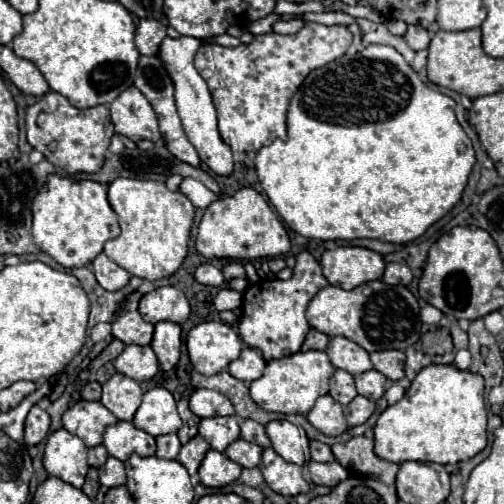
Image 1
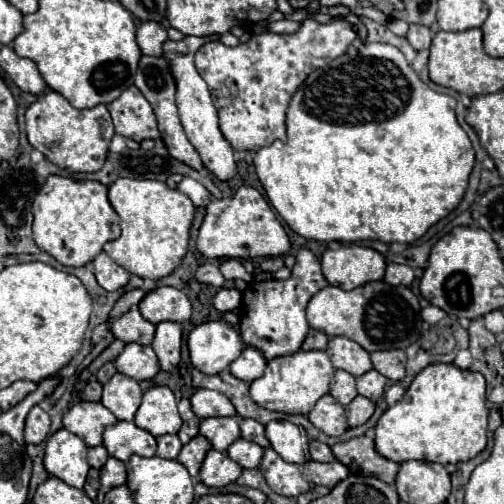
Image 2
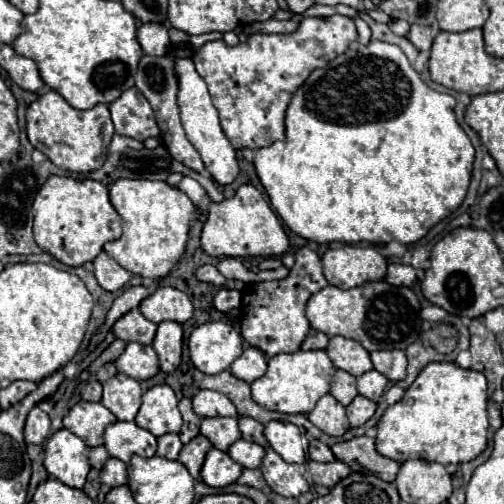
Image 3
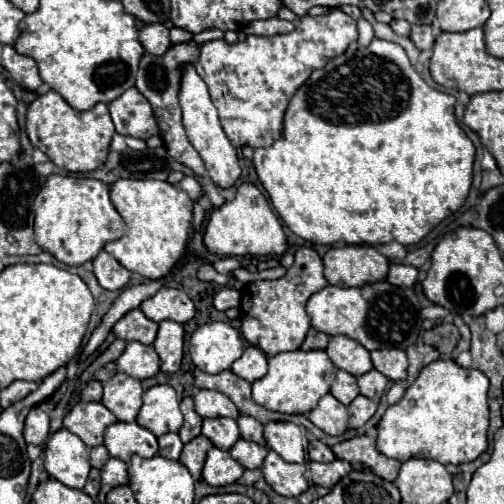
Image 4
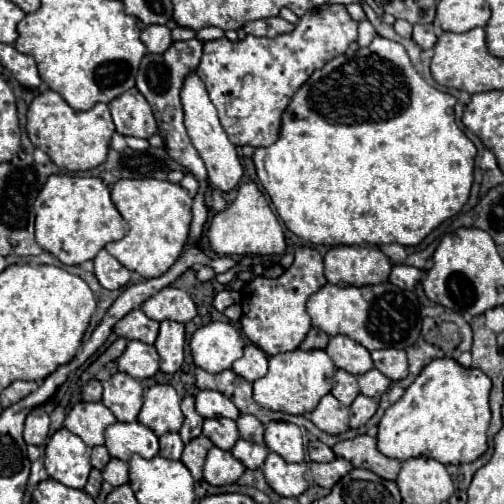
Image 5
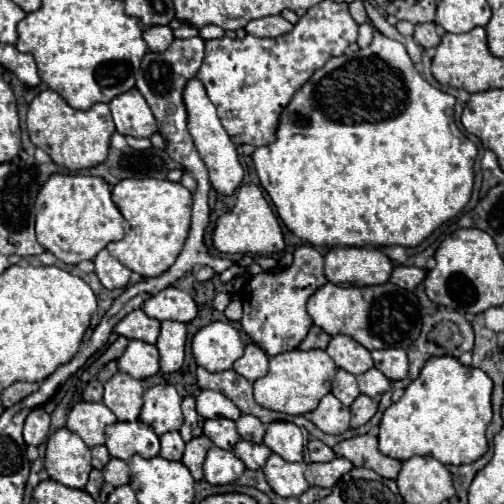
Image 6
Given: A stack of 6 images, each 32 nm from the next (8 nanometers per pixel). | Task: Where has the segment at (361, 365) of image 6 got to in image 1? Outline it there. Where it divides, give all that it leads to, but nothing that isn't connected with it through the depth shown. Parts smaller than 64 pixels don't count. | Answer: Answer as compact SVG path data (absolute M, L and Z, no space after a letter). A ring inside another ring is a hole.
M342 336L330 338L326 352L328 352L328 358L334 364L334 368L342 368L342 370L350 372L352 376L358 376L372 368L368 352L348 338L342 338Z

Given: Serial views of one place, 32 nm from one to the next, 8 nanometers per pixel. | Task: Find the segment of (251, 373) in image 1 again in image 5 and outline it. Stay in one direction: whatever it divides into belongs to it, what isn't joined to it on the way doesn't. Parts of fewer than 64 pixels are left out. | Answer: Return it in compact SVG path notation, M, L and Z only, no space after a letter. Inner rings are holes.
M248 344L248 346L244 348L244 356L238 358L238 360L232 364L232 370L234 370L238 376L246 378L248 382L254 382L254 380L266 376L266 372L268 372L268 356L266 356L258 346Z

